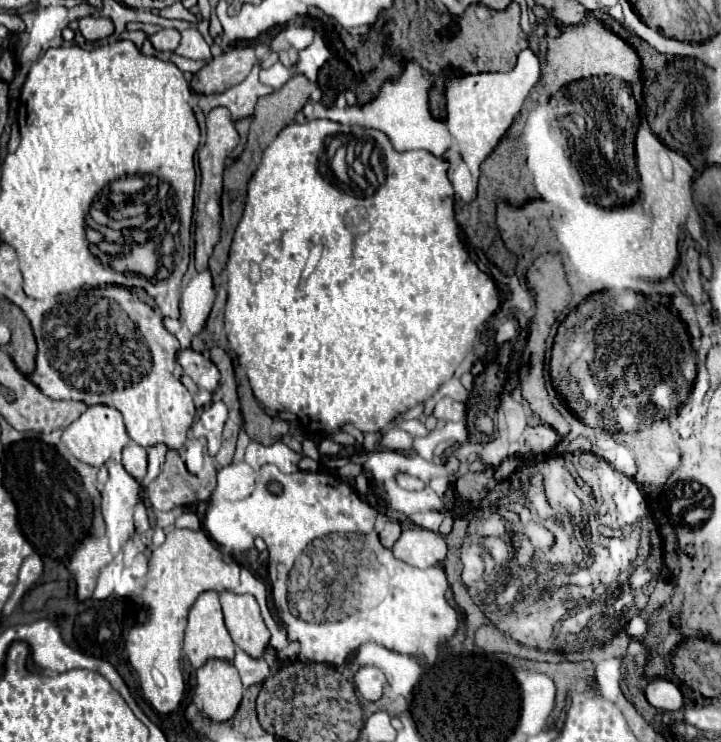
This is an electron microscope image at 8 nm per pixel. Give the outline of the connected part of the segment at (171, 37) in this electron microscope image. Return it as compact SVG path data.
M162 29L156 35L150 35L150 41L158 51L174 51L178 47L178 43L180 43L180 31Z

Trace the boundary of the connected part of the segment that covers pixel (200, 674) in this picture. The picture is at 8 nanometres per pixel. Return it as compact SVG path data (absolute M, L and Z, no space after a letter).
M208 659L196 669L193 703L210 719L228 721L242 701L242 681L238 669L226 659Z

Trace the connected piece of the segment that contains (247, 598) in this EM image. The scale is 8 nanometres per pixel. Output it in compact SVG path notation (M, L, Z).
M222 591L220 603L232 641L250 657L264 657L264 649L270 641L270 631L260 615L258 601L252 595Z

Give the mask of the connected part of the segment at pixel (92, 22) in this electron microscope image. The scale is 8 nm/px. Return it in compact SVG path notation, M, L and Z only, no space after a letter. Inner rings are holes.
M82 17L78 23L80 23L80 33L88 41L96 41L96 39L108 37L114 31L112 21L106 19L106 17Z

